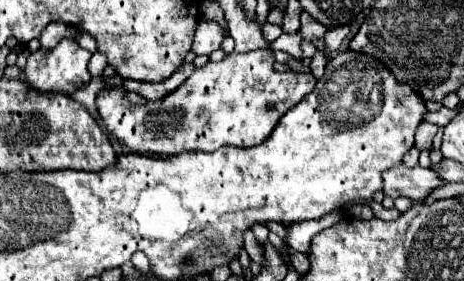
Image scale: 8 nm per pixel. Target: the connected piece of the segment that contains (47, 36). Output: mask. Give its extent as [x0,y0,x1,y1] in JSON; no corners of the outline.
[40,23,78,49]

